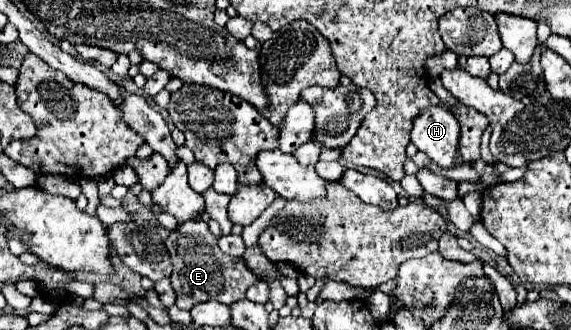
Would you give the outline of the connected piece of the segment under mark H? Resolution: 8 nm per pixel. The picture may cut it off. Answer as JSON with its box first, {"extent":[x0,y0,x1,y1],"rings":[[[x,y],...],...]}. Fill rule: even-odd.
{"extent":[411,109,459,169],"rings":[[[423,109],[413,123],[411,143],[439,167],[451,169],[459,147],[459,123],[449,109]]]}

